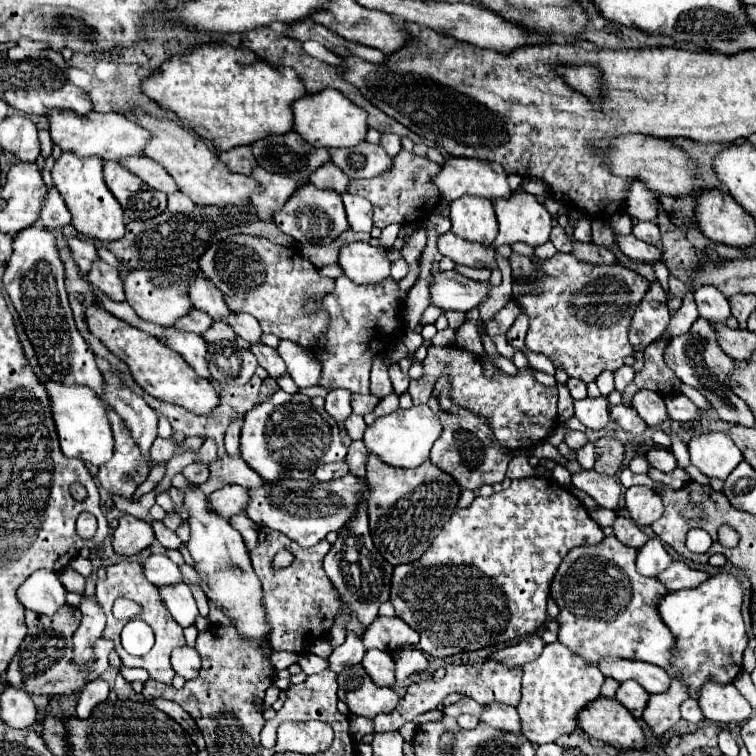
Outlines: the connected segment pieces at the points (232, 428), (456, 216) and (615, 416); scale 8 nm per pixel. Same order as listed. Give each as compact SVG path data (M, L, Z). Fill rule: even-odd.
M233 415L233 423L227 427L225 433L225 449L229 455L239 455L239 433L241 433L241 423L239 417Z
M465 195L451 203L453 233L465 241L489 245L497 237L497 219L493 203L485 197Z
M625 405L611 407L611 419L617 425L621 425L627 433L641 435L647 429L647 423L637 415L637 411L633 407L625 407Z

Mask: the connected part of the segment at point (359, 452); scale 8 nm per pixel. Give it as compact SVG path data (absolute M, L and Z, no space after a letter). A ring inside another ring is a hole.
M362 440L353 441L348 447L347 465L349 465L349 473L363 479L365 477L365 463L367 463L367 449Z

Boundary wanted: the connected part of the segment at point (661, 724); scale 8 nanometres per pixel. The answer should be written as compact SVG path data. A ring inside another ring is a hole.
M677 679L671 681L669 691L651 695L647 709L643 711L643 721L651 727L651 731L657 739L661 739L663 733L681 719L679 708L687 697L689 697L687 687L683 687L681 681L677 681Z

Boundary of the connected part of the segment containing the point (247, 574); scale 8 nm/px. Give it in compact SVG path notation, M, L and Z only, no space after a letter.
M177 473L171 479L171 485L177 489L187 489L185 493L185 505L189 507L189 525L191 525L191 539L187 543L191 557L195 561L195 571L201 581L201 589L205 591L207 599L215 603L235 625L239 637L253 647L257 647L263 657L271 657L275 653L271 641L269 641L269 625L265 617L263 607L263 591L261 583L251 567L247 547L243 543L243 537L239 531L235 531L229 523L229 519L223 519L207 509L207 497L201 493L201 489L185 479L183 473Z

